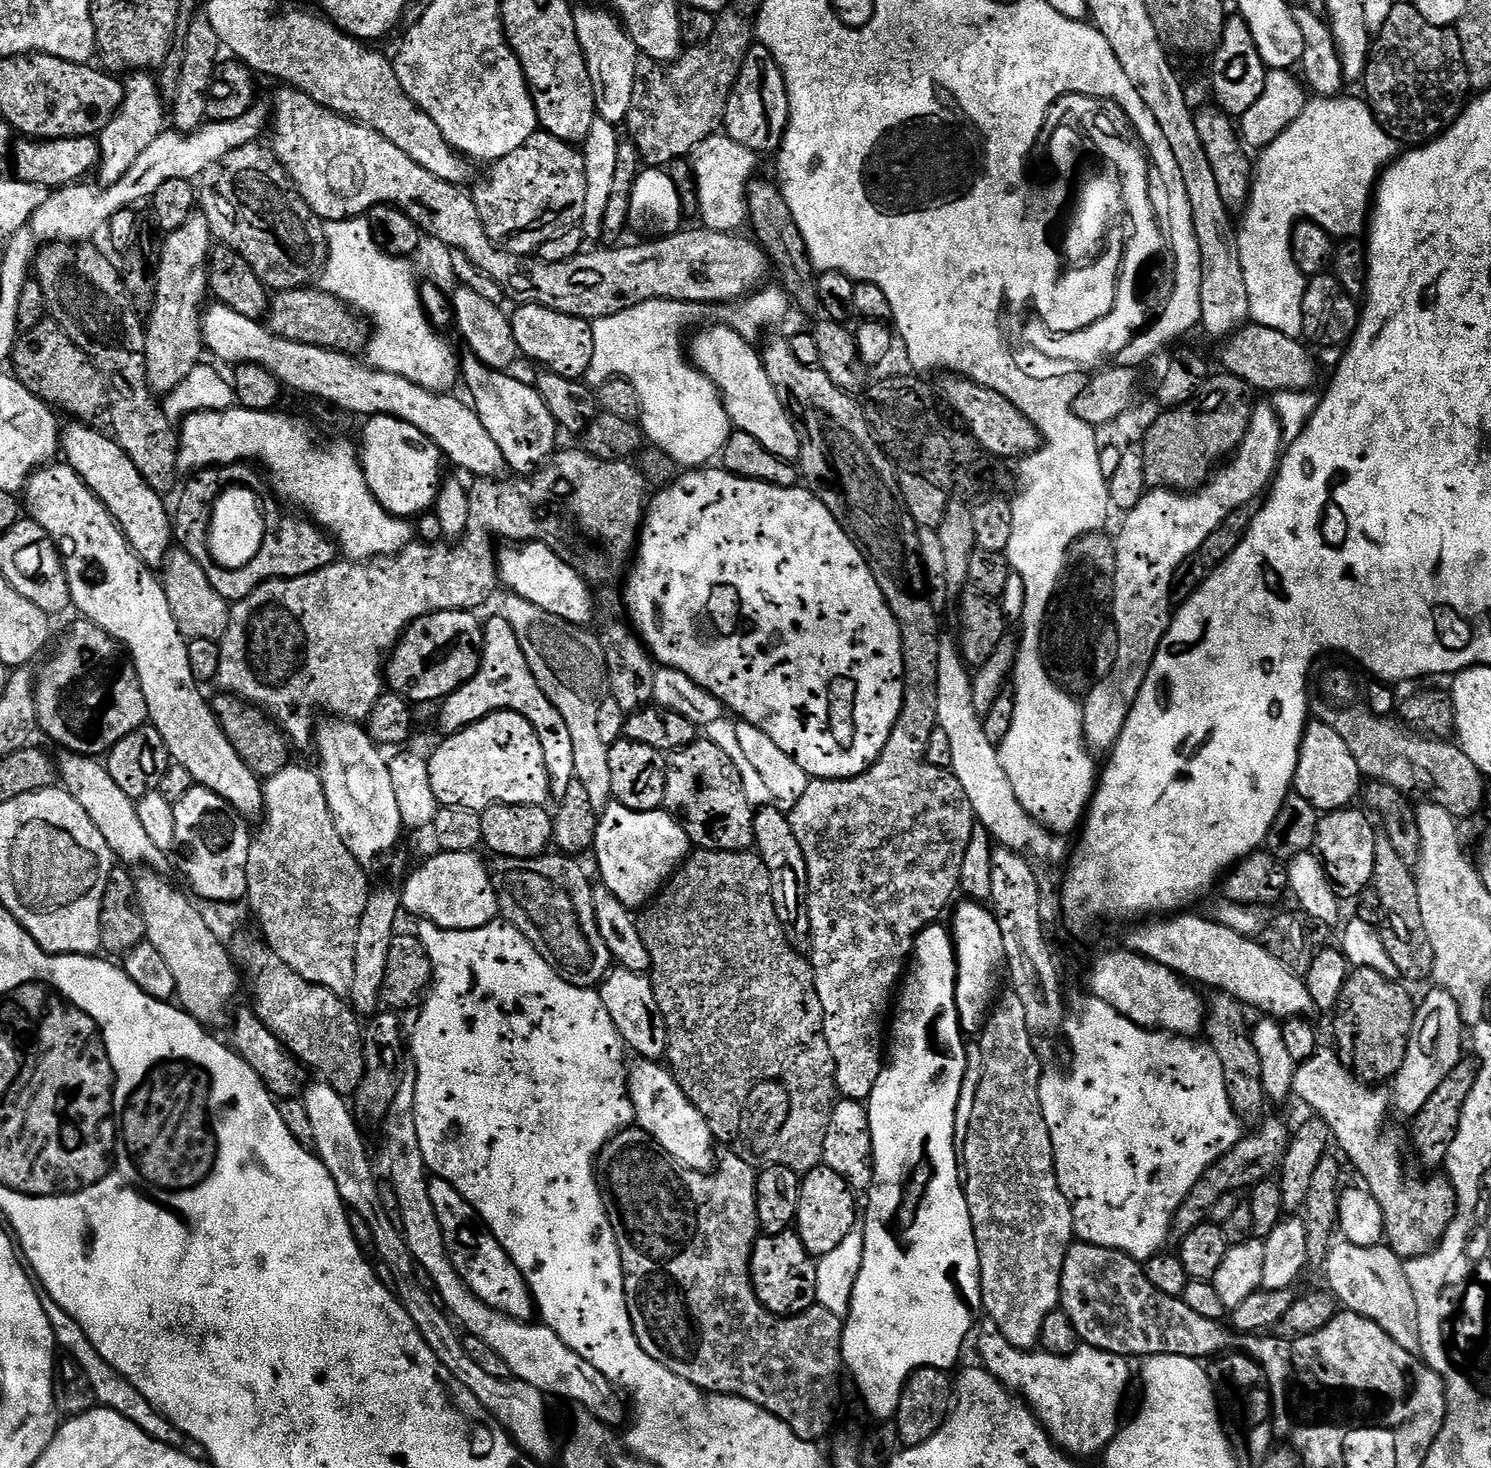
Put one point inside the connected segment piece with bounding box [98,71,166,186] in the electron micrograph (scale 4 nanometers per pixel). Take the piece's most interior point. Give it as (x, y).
(142, 117)

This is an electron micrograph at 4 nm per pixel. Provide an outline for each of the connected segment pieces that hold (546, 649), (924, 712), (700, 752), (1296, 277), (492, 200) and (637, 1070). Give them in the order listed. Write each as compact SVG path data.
M511 594L505 597L502 615L514 629L514 638L518 638L518 646L542 694L550 698L554 710L562 714L570 730L576 780L586 786L590 806L603 810L612 800L612 791L609 744L602 742L598 731L598 706L604 701L608 682L606 654L602 654L599 635L542 610L542 606L534 606L534 602L526 602L526 598Z
M787 339L770 341L765 348L762 348L762 359L764 369L766 370L766 378L770 378L770 386L774 386L782 406L796 422L798 438L800 439L798 472L802 477L803 487L818 497L826 506L826 510L830 510L830 514L834 514L838 526L842 526L844 533L851 538L858 546L860 553L866 558L870 574L874 574L874 582L878 582L878 590L882 590L882 594L886 598L886 602L890 606L890 610L900 627L900 641L902 642L902 654L904 655L904 701L902 702L902 710L898 714L898 722L894 722L892 733L880 757L876 759L868 771L852 776L848 780L809 779L806 786L806 794L802 794L802 798L798 798L798 802L791 805L790 811L787 813L790 826L794 830L794 838L798 838L798 846L802 846L802 854L806 854L806 866L808 867L808 913L810 914L810 926L812 927L812 935L810 937L810 949L812 948L812 952L810 951L810 959L812 971L816 973L818 998L822 1002L822 1010L824 1011L824 1037L830 1046L830 1054L834 1054L836 1091L845 1100L864 1102L867 1101L868 1095L874 1090L874 1082L878 1082L880 1077L880 1069L882 1067L880 1047L886 1044L886 1020L884 1024L884 1015L890 1012L894 993L897 991L898 985L905 975L906 961L911 957L915 949L916 936L924 928L929 928L931 924L937 923L941 919L940 915L944 911L946 911L945 913L949 911L950 905L953 903L952 895L957 895L960 892L962 858L966 858L966 846L970 846L970 834L978 827L978 821L974 810L970 806L970 798L966 798L966 790L962 790L962 782L958 782L956 775L949 769L934 766L928 760L930 734L934 734L934 730L938 726L936 723L938 718L938 654L940 653L942 633L940 633L940 620L936 617L936 608L932 605L933 597L926 587L924 562L920 559L920 534L914 518L910 518L910 510L906 510L906 506L902 502L897 469L894 467L893 461L888 459L883 448L880 447L876 437L873 436L868 419L864 417L863 407L859 403L855 404L852 401L855 399L849 393L843 392L838 386L834 386L834 382L830 382L830 378L819 366L815 368L802 366L802 362L798 362L798 358L794 358L794 350Z
M697 738L693 744L677 752L667 753L668 773L666 774L666 794L664 808L669 816L675 816L686 830L689 841L697 849L714 852L747 852L755 845L752 817L754 805L746 798L746 790L742 786L742 774L738 774L738 766L714 742L707 738Z
M1283 68L1271 69L1266 78L1266 86L1262 86L1262 94L1258 97L1258 102L1254 102L1254 106L1250 106L1250 110L1246 110L1246 114L1238 117L1238 131L1245 148L1249 150L1264 148L1264 153L1261 154L1260 160L1258 156L1254 164L1252 192L1248 196L1248 203L1242 212L1244 221L1241 219L1238 224L1238 250L1242 258L1242 274L1246 274L1246 294L1250 294L1251 319L1262 326L1270 326L1270 330L1278 330L1278 334L1286 334L1287 336L1300 338L1304 335L1304 327L1302 326L1302 298L1304 297L1306 277L1300 273L1298 266L1294 262L1294 254L1292 253L1292 229L1300 221L1308 220L1311 224L1322 226L1322 230L1326 230L1328 235L1333 238L1359 237L1365 231L1370 219L1370 209L1374 199L1374 189L1378 183L1378 177L1393 160L1397 159L1398 145L1395 140L1388 137L1386 130L1382 130L1382 126L1376 121L1376 115L1372 113L1372 109L1368 107L1363 99L1355 100L1354 97L1348 96L1349 94L1316 96L1308 104L1309 93L1306 91L1305 85L1297 77L1296 81L1292 75L1293 73L1291 71Z
M537 130L514 154L506 154L489 168L488 177L470 195L486 234L507 252L519 256L535 253L546 238L583 221L586 166L579 147Z
M643 1058L635 1062L637 1064L631 1065L628 1074L628 1097L636 1111L635 1123L682 1166L695 1172L713 1171L718 1152L712 1149L714 1137L706 1118L702 1118L694 1102L686 1098L682 1086L678 1086L676 1077L663 1063Z

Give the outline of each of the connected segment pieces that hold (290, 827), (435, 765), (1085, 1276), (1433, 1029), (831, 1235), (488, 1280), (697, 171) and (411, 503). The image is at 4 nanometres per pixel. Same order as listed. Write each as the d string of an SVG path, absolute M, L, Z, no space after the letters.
M292 762L287 768L278 770L278 774L267 777L263 781L263 786L264 811L262 819L259 821L259 823L261 822L260 829L255 829L250 854L246 858L246 886L248 887L246 904L252 907L252 912L256 915L257 922L260 923L258 932L264 943L272 947L274 954L278 954L278 958L282 958L282 962L286 962L286 966L290 966L290 970L294 970L294 974L306 978L306 982L324 986L340 997L347 997L351 990L351 982L354 979L355 939L358 935L359 919L366 907L370 893L369 873L356 861L354 854L350 854L350 850L346 850L346 842L342 842L342 838L338 834L338 826L334 826L334 818L330 814L330 806L326 802L326 794L322 790L319 771L312 769L311 772L310 769Z
M492 712L488 716L482 717L478 722L469 724L461 732L453 732L433 750L432 756L427 757L428 773L430 774L430 786L434 790L434 798L440 806L466 806L470 810L481 813L492 804L539 804L547 805L550 800L550 789L548 787L548 771L546 770L546 758L542 758L542 742L538 742L538 734L530 722L521 712Z
M1073 1242L1069 1246L1060 1279L1060 1308L1068 1315L1070 1322L1074 1322L1074 1330L1078 1330L1081 1341L1087 1347L1112 1352L1115 1356L1185 1356L1200 1360L1228 1348L1229 1329L1224 1329L1221 1321L1194 1314L1183 1298L1164 1294L1148 1281L1145 1265L1141 1261L1106 1246L1083 1242Z
M1432 986L1421 1000L1419 997L1415 1009L1406 1058L1398 1074L1390 1081L1391 1107L1394 1112L1405 1118L1420 1113L1422 1106L1426 1106L1430 1099L1430 1094L1434 1094L1434 1090L1438 1090L1438 1086L1446 1079L1446 1074L1450 1074L1450 1070L1454 1070L1454 1066L1460 1064L1465 1055L1464 1044L1466 1048L1466 1025L1447 990Z
M826 1167L812 1168L803 1177L800 1186L800 1205L794 1230L800 1235L802 1246L814 1258L819 1258L838 1250L842 1238L858 1224L857 1193L834 1170Z
M439 1178L428 1181L430 1202L434 1206L434 1214L438 1214L438 1222L442 1226L442 1234L446 1242L446 1250L452 1257L452 1264L478 1299L486 1302L492 1308L497 1308L505 1316L512 1316L515 1320L531 1321L534 1316L534 1301L532 1293L528 1291L528 1283L524 1276L514 1266L512 1259L502 1250L502 1246L492 1237L491 1232L484 1226L484 1221L458 1194L450 1182Z
M726 134L706 138L690 153L698 190L698 220L703 227L733 234L739 233L740 227L745 227L748 219L748 184L757 175L756 160L757 153L734 142Z
M374 416L367 421L364 433L358 439L358 455L364 468L364 477L376 501L392 516L416 518L429 511L436 503L436 493L442 483L442 453L433 440L426 438L418 426L402 422L393 416Z

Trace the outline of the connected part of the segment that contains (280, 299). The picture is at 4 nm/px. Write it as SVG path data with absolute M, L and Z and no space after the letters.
M306 286L289 288L276 292L269 299L268 311L264 316L264 325L268 332L288 341L302 342L303 345L330 348L333 352L356 354L359 348L361 351L370 336L369 325L337 296L320 288L310 289Z

